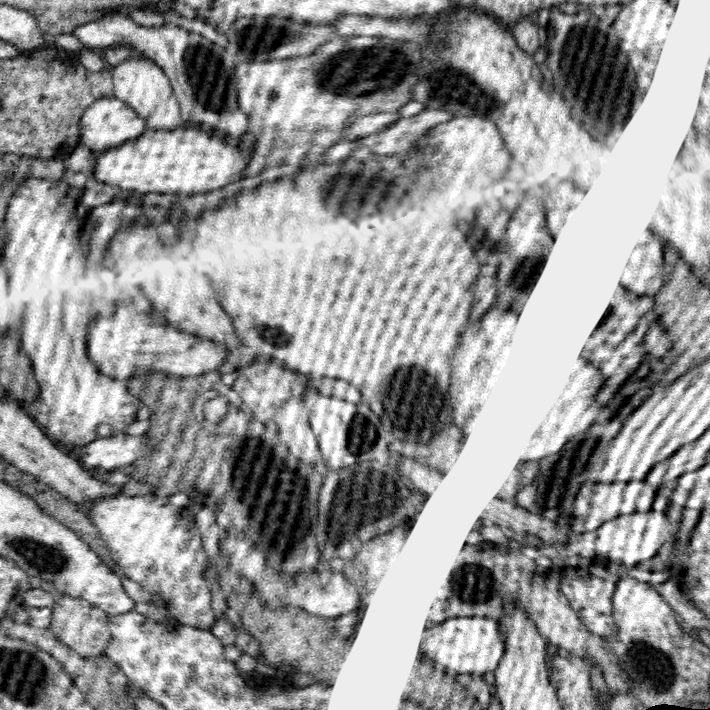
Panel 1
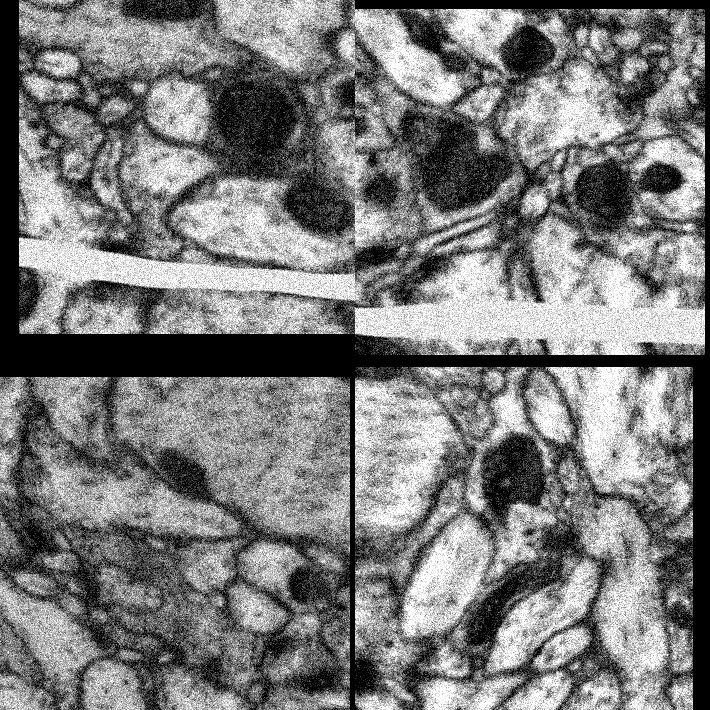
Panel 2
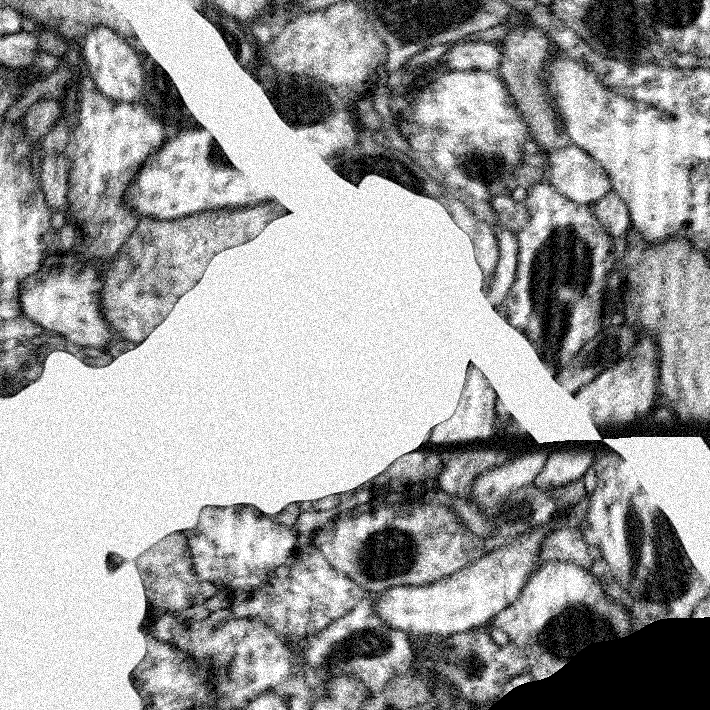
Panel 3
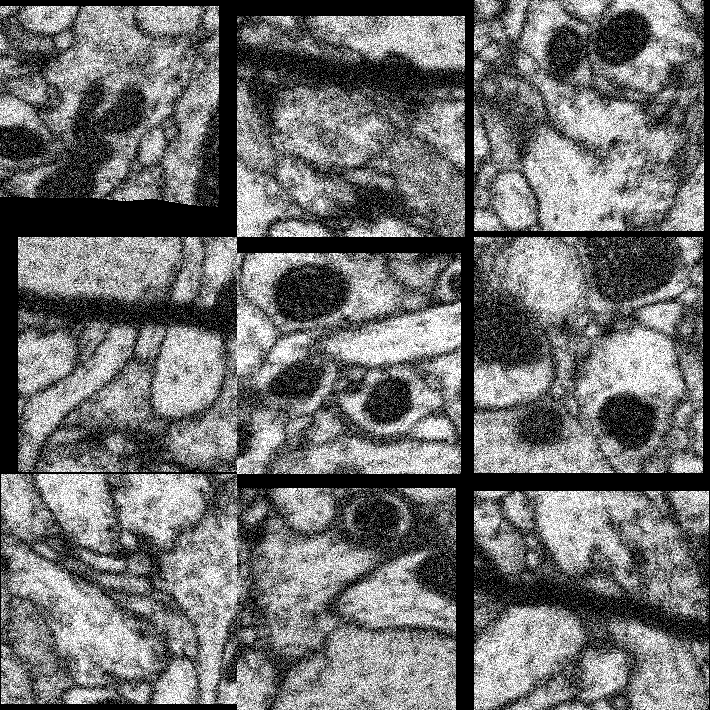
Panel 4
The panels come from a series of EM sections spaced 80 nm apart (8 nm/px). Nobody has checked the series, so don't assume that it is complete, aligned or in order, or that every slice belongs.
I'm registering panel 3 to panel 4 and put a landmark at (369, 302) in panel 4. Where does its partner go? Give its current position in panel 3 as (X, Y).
(431, 557)

